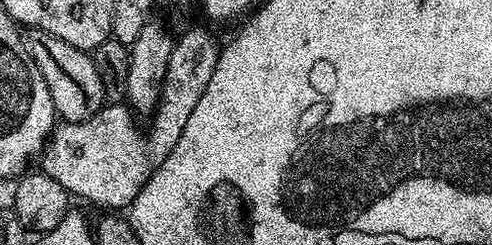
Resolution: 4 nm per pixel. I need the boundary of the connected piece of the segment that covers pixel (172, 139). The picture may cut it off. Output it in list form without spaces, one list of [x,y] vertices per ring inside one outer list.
[[[197,26],[194,30],[185,30],[176,35],[173,47],[171,48],[171,60],[167,64],[167,76],[161,85],[161,98],[157,101],[157,108],[151,115],[153,123],[149,131],[141,135],[137,131],[138,119],[131,113],[128,105],[112,106],[106,104],[95,116],[91,116],[82,122],[61,122],[49,135],[49,141],[45,143],[43,153],[40,155],[40,169],[51,180],[59,180],[59,184],[68,193],[103,206],[105,210],[128,209],[138,192],[145,186],[146,180],[157,171],[162,160],[179,144],[179,136],[183,136],[183,127],[187,125],[187,119],[191,117],[191,111],[195,104],[199,104],[203,92],[207,89],[207,83],[211,81],[211,72],[215,72],[219,45],[213,39],[213,34],[203,27]]]

